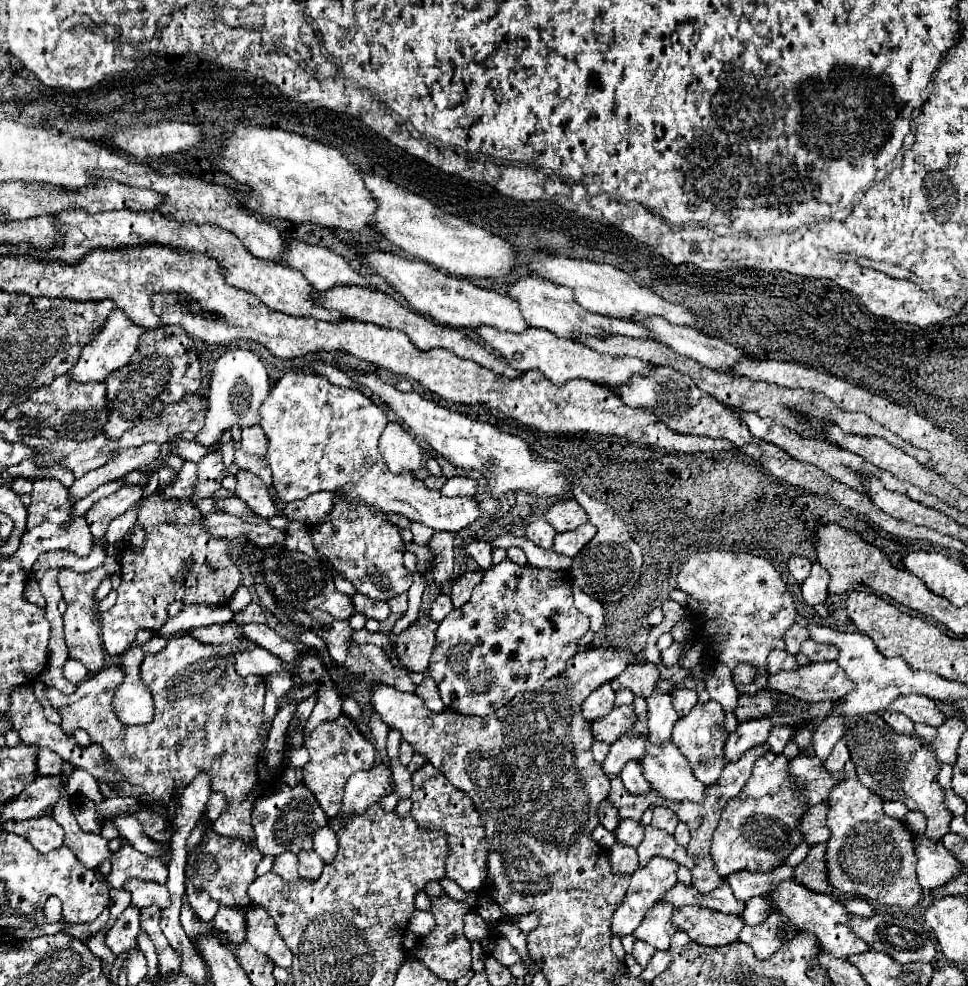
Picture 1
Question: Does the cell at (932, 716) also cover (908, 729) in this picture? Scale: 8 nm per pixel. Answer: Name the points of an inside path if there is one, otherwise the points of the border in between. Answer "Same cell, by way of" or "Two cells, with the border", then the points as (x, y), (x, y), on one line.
Two cells, with the border (888, 709), (905, 714), (908, 718), (911, 718), (915, 723)

